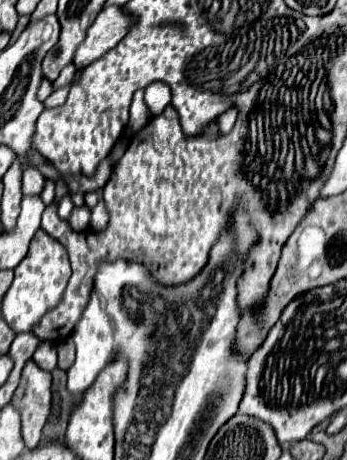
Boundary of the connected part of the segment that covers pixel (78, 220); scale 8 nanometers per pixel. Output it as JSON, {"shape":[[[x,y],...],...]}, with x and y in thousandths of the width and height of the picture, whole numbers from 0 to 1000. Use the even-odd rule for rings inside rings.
{"shape":[[[216,450],[196,474],[196,483],[213,502],[242,502],[254,496],[259,472],[262,457],[254,450]]]}

